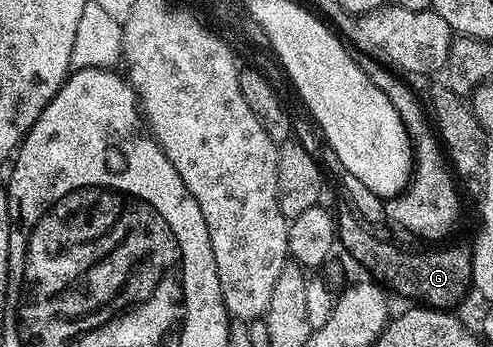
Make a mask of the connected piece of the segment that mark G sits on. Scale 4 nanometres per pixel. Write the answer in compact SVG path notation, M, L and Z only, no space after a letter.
M339 208L336 213L337 244L343 245L350 252L351 259L356 264L363 265L370 272L367 274L377 281L383 289L391 294L399 293L400 296L410 300L407 302L417 303L427 309L445 309L447 311L457 310L456 307L465 299L466 292L471 292L474 279L474 259L469 248L461 249L458 245L447 244L445 247L427 248L430 249L427 253L409 253L408 250L401 249L400 246L393 245L390 241L381 241L374 234L376 233L375 230L363 224L349 208L341 209Z

